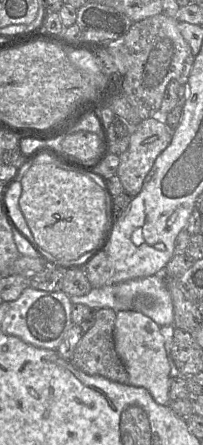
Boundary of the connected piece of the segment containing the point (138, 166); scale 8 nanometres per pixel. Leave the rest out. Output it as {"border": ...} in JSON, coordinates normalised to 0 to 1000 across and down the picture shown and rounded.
{"border":[[[798,261],[709,267],[645,288],[640,324],[591,348],[576,382],[616,434],[645,443],[680,438],[768,355],[837,324],[847,308],[852,297]]]}

